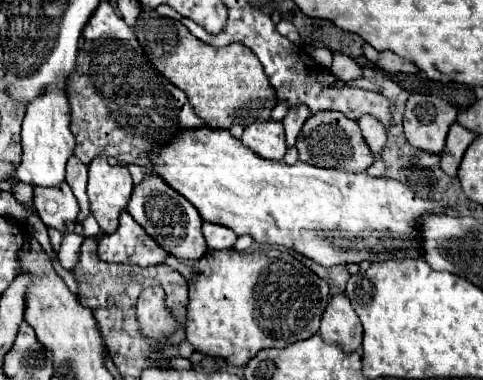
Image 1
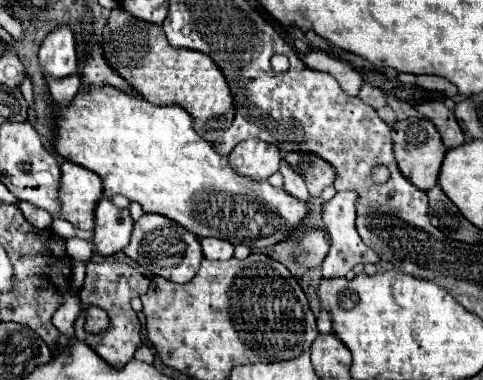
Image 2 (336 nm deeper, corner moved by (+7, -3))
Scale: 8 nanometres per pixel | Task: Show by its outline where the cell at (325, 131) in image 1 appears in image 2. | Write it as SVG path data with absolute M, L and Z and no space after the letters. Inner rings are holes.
M289 151L289 153L285 153L285 159L305 179L311 197L319 197L321 191L327 185L333 185L335 177L337 177L337 171L333 169L333 165L329 165L323 157L319 157L315 153Z

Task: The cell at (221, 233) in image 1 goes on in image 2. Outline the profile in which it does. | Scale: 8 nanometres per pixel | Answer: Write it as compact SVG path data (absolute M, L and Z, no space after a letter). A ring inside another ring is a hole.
M205 237L201 239L201 247L207 259L229 259L233 257L233 245L227 243L225 239L217 237Z

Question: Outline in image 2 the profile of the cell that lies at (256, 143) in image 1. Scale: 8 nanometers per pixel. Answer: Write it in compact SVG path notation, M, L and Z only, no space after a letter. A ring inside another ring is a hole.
M245 139L229 153L233 169L251 179L267 179L279 169L279 161L277 147L261 139Z

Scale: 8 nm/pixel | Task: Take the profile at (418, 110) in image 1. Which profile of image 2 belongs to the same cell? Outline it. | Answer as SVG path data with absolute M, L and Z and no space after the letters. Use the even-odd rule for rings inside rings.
M411 117L405 121L397 121L393 125L393 143L395 143L395 159L397 165L401 169L401 173L405 177L411 179L411 183L415 183L415 187L427 191L437 183L437 175L445 157L445 147L441 143L441 137L435 129L435 125L429 119L421 119L421 117Z

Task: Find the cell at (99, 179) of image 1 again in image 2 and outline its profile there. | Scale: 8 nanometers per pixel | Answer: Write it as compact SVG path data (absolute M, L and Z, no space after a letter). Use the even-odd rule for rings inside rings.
M63 161L61 173L61 211L65 219L79 229L93 231L95 207L103 197L101 177L73 161Z

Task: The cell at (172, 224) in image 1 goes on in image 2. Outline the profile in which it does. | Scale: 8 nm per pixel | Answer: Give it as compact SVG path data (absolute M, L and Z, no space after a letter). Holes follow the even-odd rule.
M143 213L143 217L139 221L135 221L131 243L123 251L131 259L135 259L139 265L143 265L149 273L161 275L175 283L187 283L189 279L193 279L199 269L199 263L203 259L199 239L185 227L181 227L175 221L167 219L165 215L157 215L157 213Z

